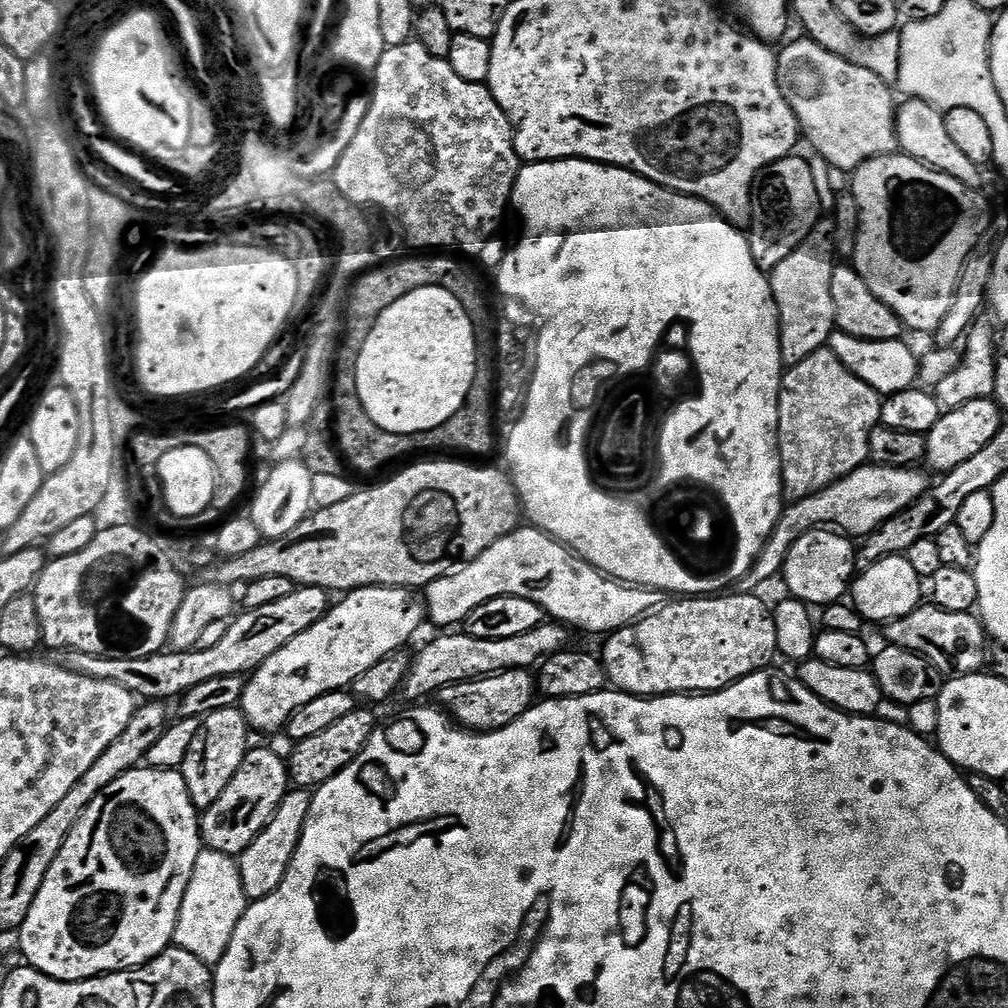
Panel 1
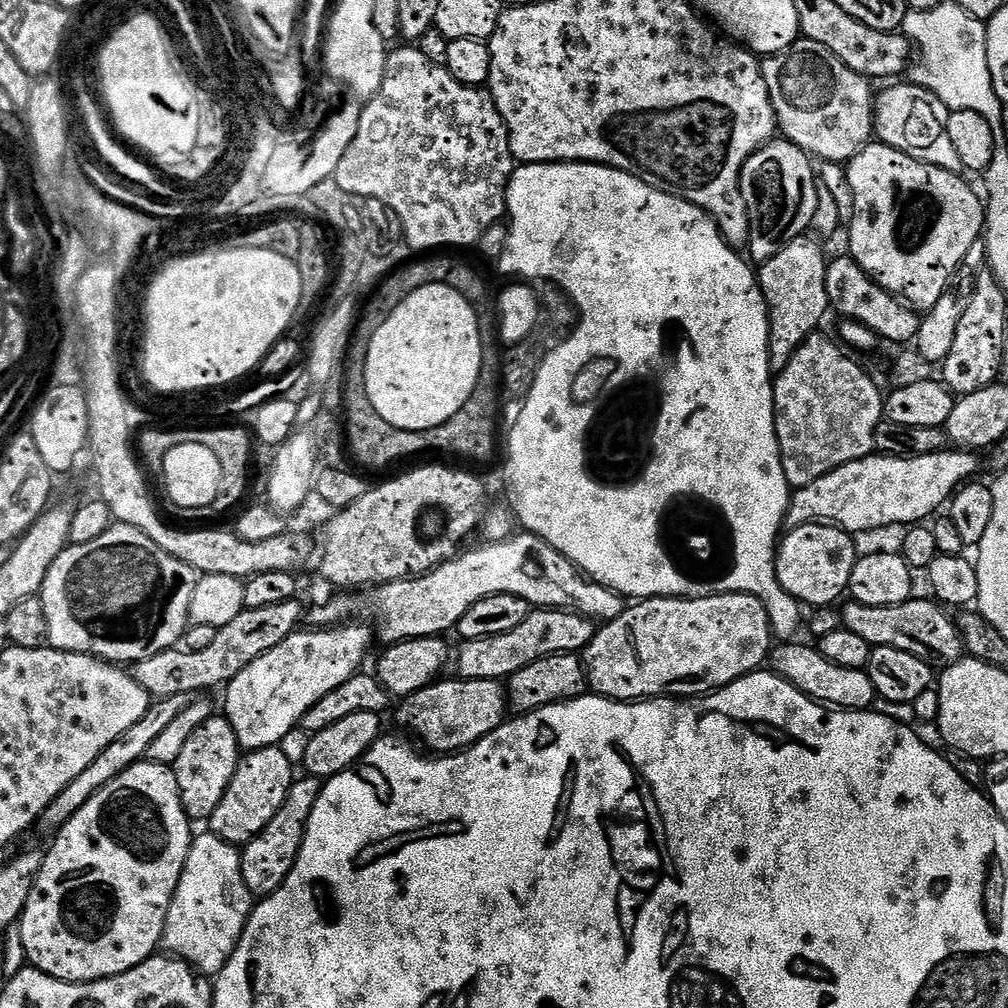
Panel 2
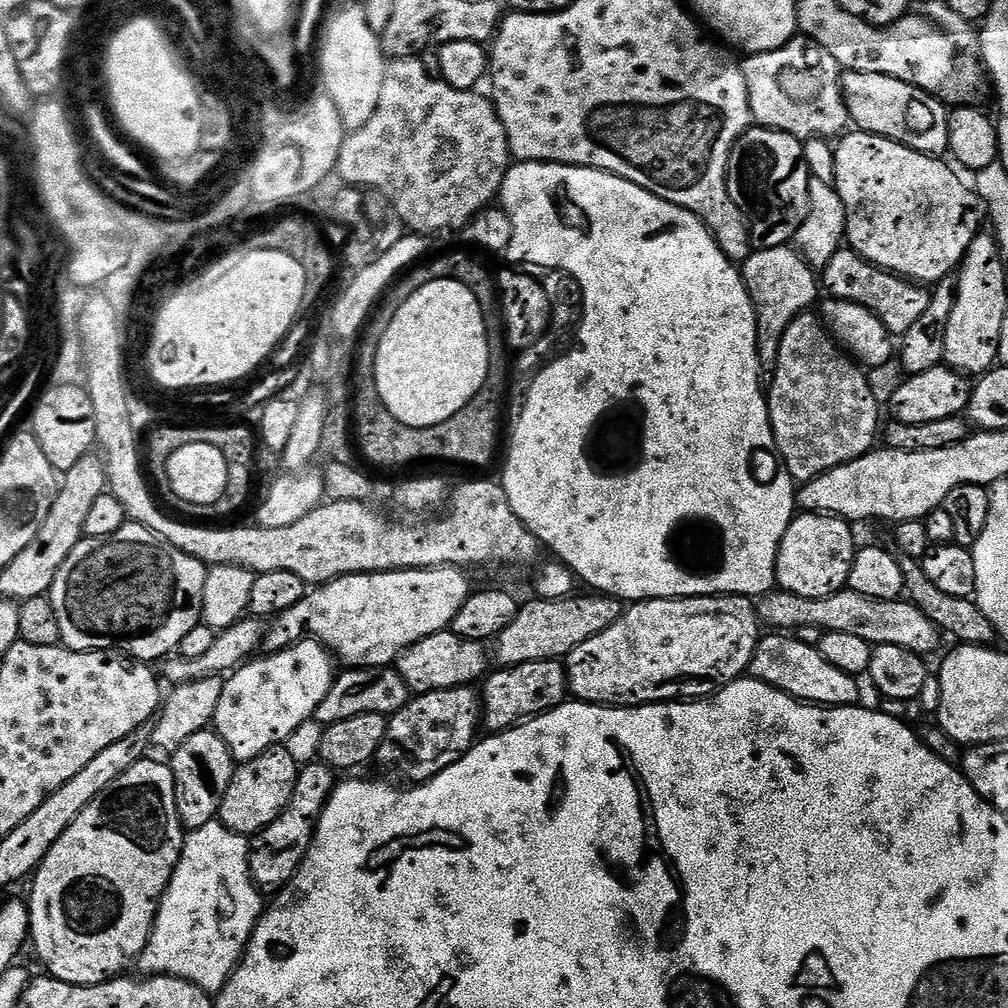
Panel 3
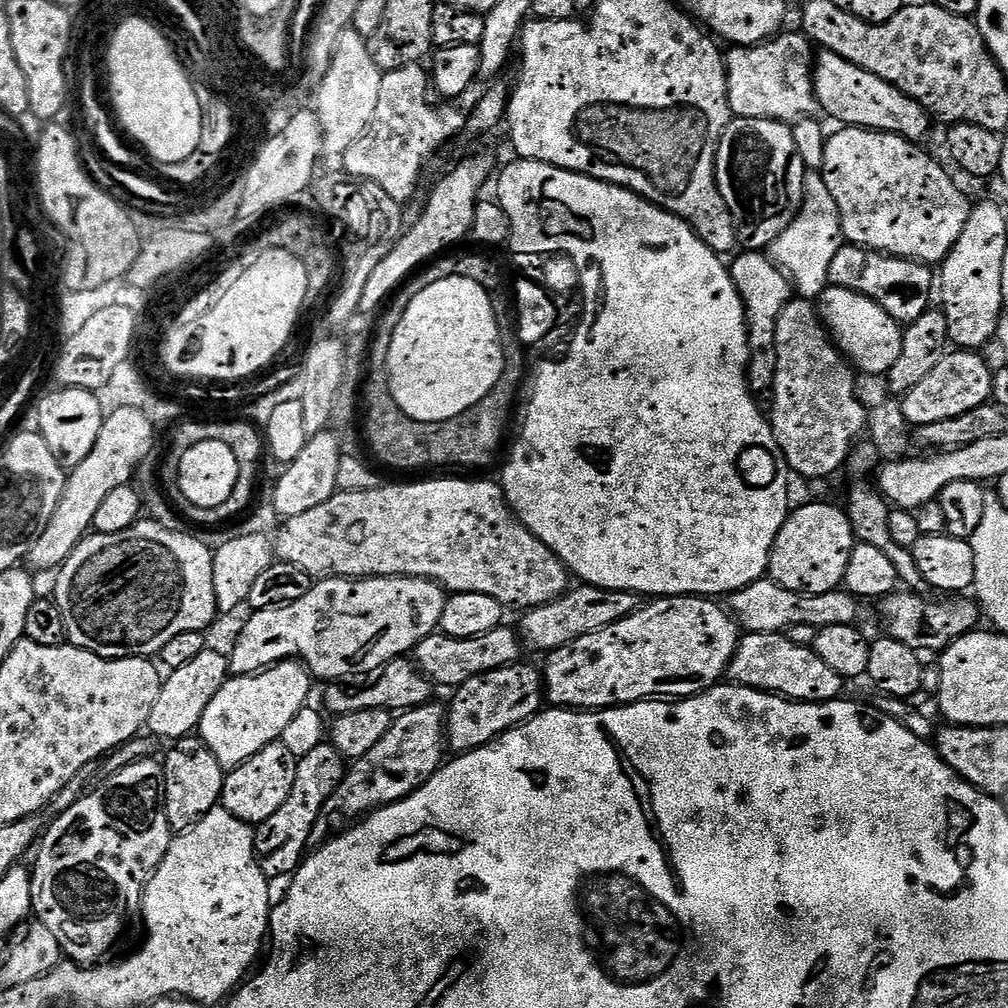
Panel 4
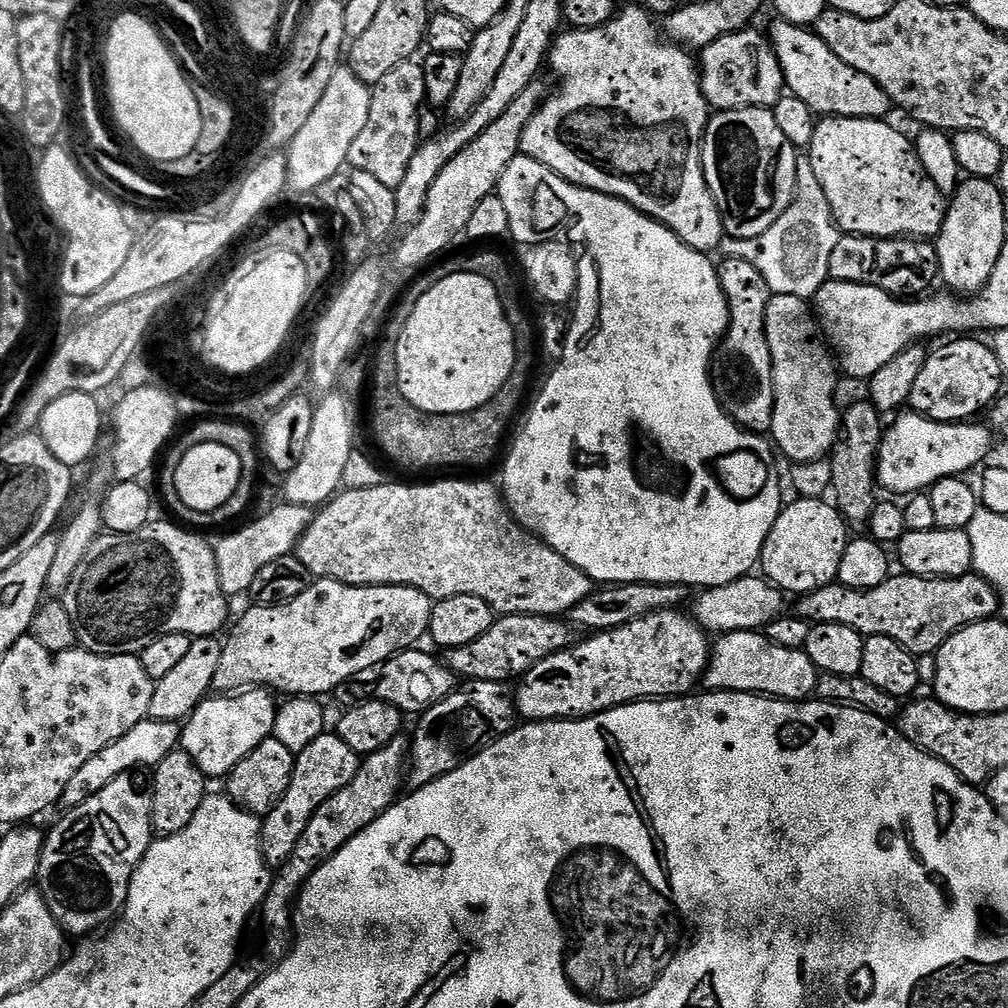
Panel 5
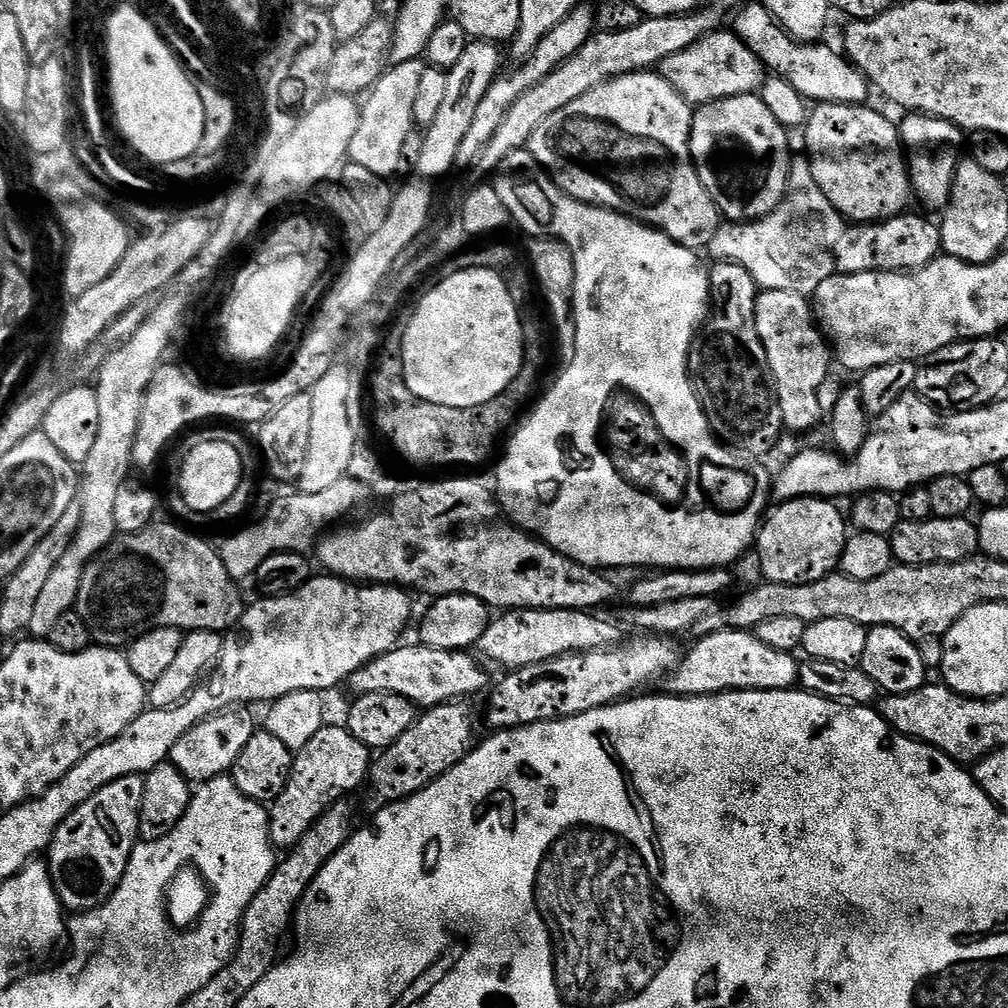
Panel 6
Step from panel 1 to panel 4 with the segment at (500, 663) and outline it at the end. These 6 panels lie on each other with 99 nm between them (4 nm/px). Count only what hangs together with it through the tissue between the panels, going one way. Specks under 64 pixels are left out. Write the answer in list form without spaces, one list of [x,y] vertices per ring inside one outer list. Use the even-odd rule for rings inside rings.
[[[591,586],[579,587],[573,587],[554,602],[527,609],[523,613],[524,621],[518,624],[518,635],[527,647],[529,644],[534,651],[541,654],[553,652],[555,648],[574,642],[574,638],[582,638],[582,634],[594,634],[598,629],[610,626],[642,607],[641,597],[635,592]]]

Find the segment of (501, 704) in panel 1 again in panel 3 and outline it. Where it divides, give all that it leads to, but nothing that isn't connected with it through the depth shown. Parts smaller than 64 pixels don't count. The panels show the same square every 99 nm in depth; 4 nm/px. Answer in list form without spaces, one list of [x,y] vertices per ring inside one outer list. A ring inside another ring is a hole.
[[[475,687],[421,692],[413,695],[408,703],[402,706],[402,710],[387,717],[388,729],[384,735],[384,745],[376,752],[375,759],[380,760],[382,767],[393,768],[394,771],[401,772],[406,779],[412,780],[408,782],[433,780],[442,770],[454,766],[454,762],[458,762],[471,750],[472,745],[477,743],[476,724],[478,728],[481,720],[482,696]]]

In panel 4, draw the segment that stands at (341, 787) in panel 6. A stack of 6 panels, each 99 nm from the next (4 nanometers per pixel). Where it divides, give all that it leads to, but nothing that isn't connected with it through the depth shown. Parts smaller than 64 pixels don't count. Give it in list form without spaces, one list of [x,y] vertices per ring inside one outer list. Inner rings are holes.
[[[323,742],[314,747],[304,757],[296,761],[294,786],[290,790],[290,798],[266,818],[266,822],[255,825],[256,864],[265,876],[291,877],[302,863],[305,855],[304,847],[312,840],[312,827],[318,822],[318,814],[322,806],[334,794],[334,790],[344,780],[346,761],[337,748],[331,743]],[[304,852],[304,853],[303,853]],[[301,855],[301,856],[300,856]]]

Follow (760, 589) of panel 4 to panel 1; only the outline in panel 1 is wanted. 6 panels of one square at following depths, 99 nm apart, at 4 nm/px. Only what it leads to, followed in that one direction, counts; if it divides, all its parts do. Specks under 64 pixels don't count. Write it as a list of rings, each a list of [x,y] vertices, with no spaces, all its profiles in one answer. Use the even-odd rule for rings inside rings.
[[[928,602],[897,620],[883,625],[885,641],[926,658],[945,677],[983,672],[990,664],[990,637],[979,617],[972,612],[947,612]]]

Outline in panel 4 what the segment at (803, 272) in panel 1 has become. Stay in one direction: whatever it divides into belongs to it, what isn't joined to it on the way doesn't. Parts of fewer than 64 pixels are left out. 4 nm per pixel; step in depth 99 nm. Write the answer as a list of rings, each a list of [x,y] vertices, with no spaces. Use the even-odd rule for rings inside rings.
[[[744,250],[741,256],[733,255],[730,260],[730,271],[732,281],[738,290],[738,294],[744,303],[744,319],[748,321],[748,347],[752,353],[748,361],[746,375],[748,378],[748,387],[753,393],[767,393],[772,387],[772,379],[776,377],[776,319],[783,310],[785,304],[793,299],[794,287],[792,281],[785,275],[785,272],[769,259],[763,251]]]

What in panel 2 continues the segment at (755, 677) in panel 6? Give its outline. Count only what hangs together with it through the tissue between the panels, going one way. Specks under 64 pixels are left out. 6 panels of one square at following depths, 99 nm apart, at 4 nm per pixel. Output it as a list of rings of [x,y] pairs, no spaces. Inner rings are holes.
[[[780,642],[773,647],[770,653],[770,668],[777,676],[790,682],[799,692],[806,694],[811,700],[837,710],[851,710],[863,712],[877,703],[876,687],[870,682],[867,671],[846,670],[842,666],[834,666],[823,654],[819,647],[797,642]]]

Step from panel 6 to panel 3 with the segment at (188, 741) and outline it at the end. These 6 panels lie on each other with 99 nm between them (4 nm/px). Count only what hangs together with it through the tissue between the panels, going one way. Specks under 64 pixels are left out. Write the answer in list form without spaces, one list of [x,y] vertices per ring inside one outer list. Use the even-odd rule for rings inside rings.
[[[297,639],[279,652],[268,652],[264,654],[264,657],[261,655],[259,658],[249,659],[224,680],[222,698],[218,698],[218,706],[214,710],[211,727],[222,738],[222,742],[226,742],[233,761],[252,760],[268,748],[283,745],[303,723],[315,717],[318,702],[326,698],[332,685],[334,660],[319,640],[307,639]]]

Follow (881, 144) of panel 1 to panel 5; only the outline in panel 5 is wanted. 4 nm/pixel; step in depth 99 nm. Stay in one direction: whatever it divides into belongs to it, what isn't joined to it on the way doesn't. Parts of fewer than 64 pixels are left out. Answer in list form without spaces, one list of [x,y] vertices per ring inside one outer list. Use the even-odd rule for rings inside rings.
[[[752,31],[731,32],[710,42],[710,46],[699,53],[700,88],[704,91],[709,109],[716,112],[729,112],[735,108],[771,109],[785,95],[782,66],[772,48],[771,39],[765,33],[763,36]]]

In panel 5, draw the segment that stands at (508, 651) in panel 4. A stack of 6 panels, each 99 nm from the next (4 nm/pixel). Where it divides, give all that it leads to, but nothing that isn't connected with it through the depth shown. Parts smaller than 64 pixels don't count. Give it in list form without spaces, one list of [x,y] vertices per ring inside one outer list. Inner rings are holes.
[[[504,614],[493,619],[490,630],[482,634],[482,638],[474,638],[474,642],[466,642],[466,646],[449,648],[446,652],[446,663],[457,677],[465,681],[470,680],[503,680],[507,681],[508,676],[519,678],[524,673],[529,672],[542,658],[550,658],[550,654],[558,654],[562,650],[571,648],[574,643],[574,628],[567,619],[559,616],[531,616],[530,614],[514,614],[513,616]]]

